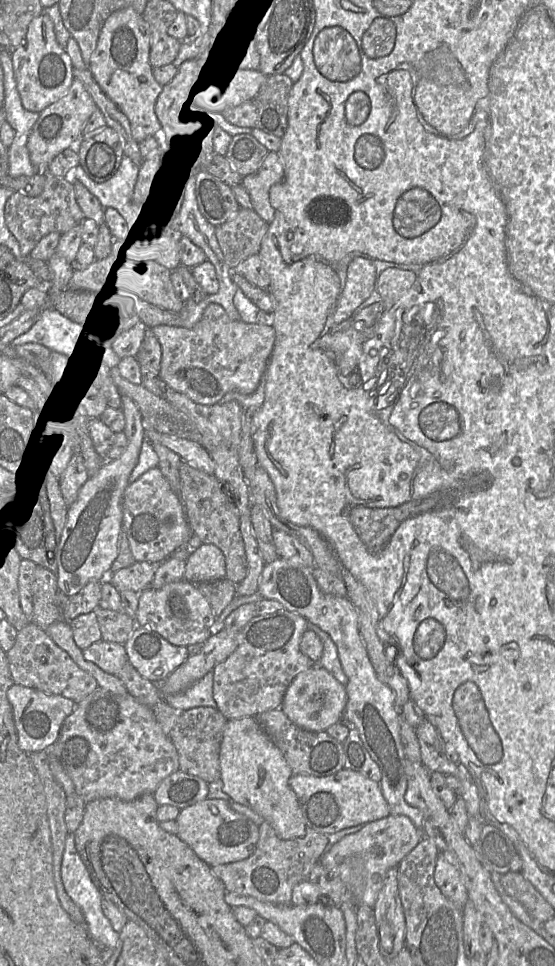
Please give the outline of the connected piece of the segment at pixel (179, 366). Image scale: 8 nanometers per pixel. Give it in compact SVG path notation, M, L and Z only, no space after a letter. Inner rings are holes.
M217 303L209 304L192 328L160 325L151 332L161 346L158 377L201 405L216 404L232 391L252 394L266 370L275 342L272 326L232 320Z

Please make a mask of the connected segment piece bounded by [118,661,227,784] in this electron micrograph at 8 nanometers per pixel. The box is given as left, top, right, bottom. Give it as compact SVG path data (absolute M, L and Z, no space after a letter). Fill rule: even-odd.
M128 661L124 664L118 678L131 696L153 712L164 734L177 750L179 771L197 776L208 784L219 780L221 776L220 745L227 719L216 708L196 707L180 710L170 707L161 695L157 684L143 678Z

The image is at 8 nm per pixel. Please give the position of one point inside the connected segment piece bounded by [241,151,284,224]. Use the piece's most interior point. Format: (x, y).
(271, 172)

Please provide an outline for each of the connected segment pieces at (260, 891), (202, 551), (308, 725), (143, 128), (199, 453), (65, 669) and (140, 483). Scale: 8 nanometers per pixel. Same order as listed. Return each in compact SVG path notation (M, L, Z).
M264 821L259 826L259 840L254 853L245 860L211 867L212 873L222 881L227 892L250 896L263 902L278 905L292 904L292 890L309 875L324 852L331 846L328 837L307 828L304 837L292 840L280 839L272 826Z
M213 544L191 549L185 561L184 580L193 584L226 578L225 558Z
M313 665L298 674L288 686L280 709L298 727L308 731L326 731L344 717L346 688L326 669Z
M132 8L118 10L105 21L89 64L89 70L103 92L127 116L137 142L154 136L161 129L155 105L163 86L156 81L150 63L151 39L151 29L142 14Z
M144 430L144 440L160 443L176 453L190 467L214 475L215 463L209 452L200 444L177 436L162 434L155 430Z
M32 622L18 632L13 647L7 652L7 660L14 684L47 694L61 695L75 703L81 702L98 689L95 678L82 670L63 649L51 640L45 630Z
M158 467L129 483L122 496L122 530L136 562L158 565L178 548L187 545L191 530L179 496L175 494Z

